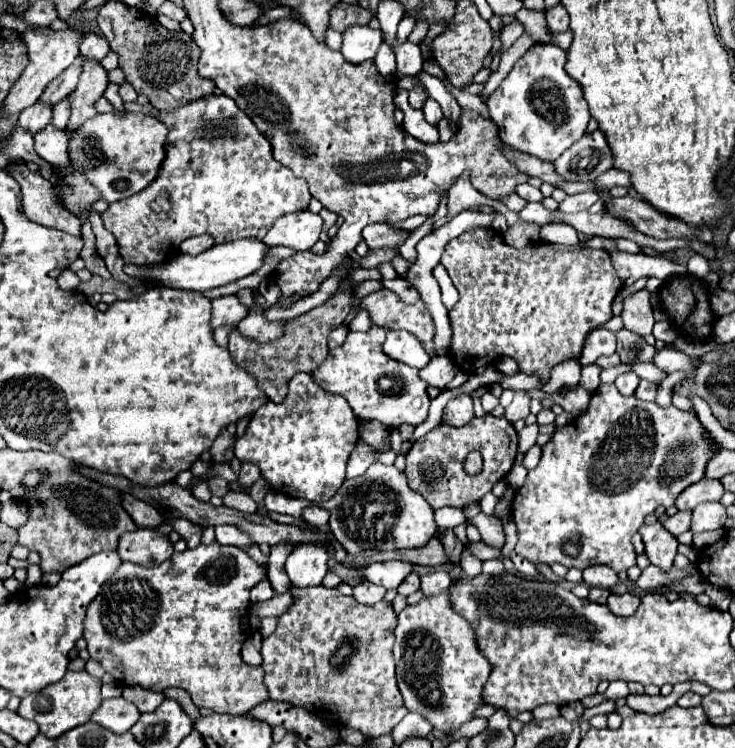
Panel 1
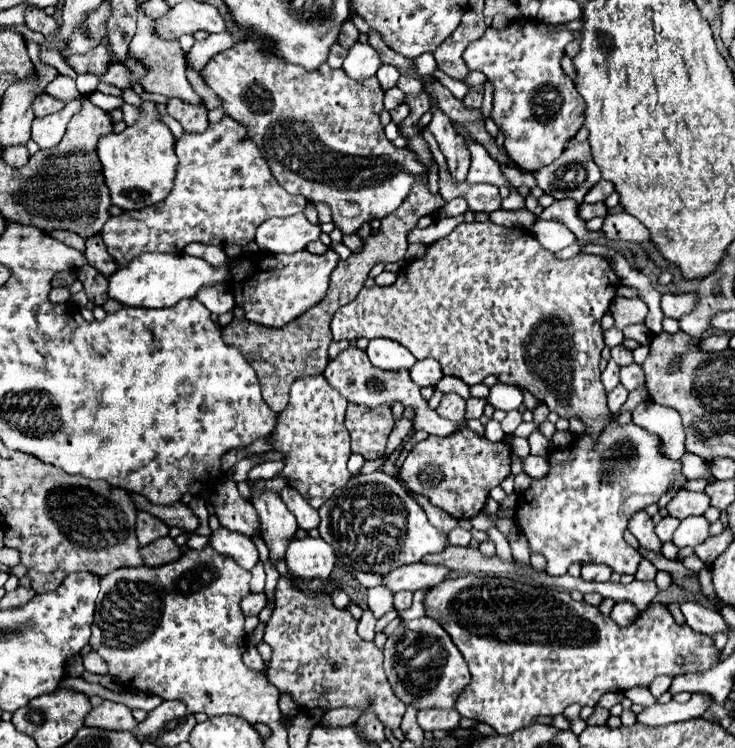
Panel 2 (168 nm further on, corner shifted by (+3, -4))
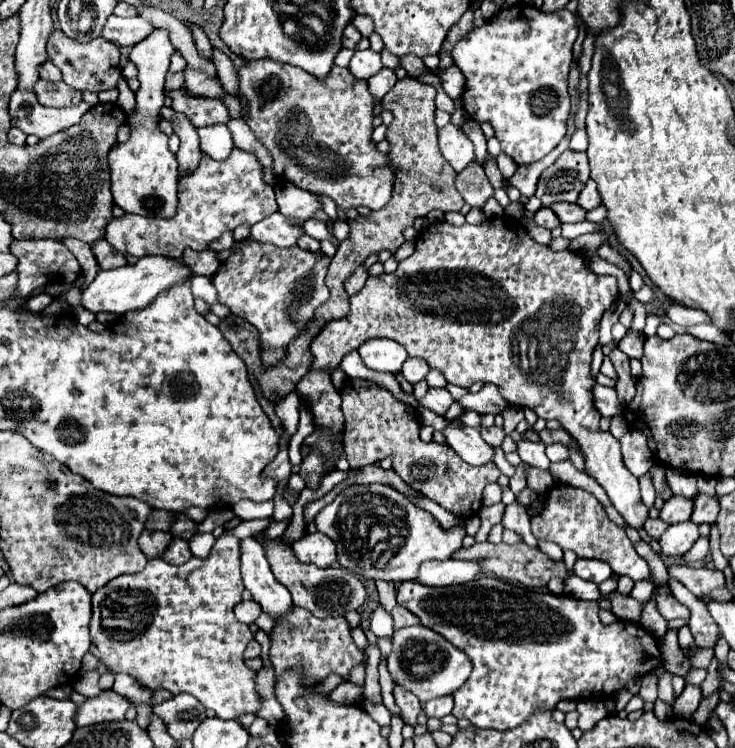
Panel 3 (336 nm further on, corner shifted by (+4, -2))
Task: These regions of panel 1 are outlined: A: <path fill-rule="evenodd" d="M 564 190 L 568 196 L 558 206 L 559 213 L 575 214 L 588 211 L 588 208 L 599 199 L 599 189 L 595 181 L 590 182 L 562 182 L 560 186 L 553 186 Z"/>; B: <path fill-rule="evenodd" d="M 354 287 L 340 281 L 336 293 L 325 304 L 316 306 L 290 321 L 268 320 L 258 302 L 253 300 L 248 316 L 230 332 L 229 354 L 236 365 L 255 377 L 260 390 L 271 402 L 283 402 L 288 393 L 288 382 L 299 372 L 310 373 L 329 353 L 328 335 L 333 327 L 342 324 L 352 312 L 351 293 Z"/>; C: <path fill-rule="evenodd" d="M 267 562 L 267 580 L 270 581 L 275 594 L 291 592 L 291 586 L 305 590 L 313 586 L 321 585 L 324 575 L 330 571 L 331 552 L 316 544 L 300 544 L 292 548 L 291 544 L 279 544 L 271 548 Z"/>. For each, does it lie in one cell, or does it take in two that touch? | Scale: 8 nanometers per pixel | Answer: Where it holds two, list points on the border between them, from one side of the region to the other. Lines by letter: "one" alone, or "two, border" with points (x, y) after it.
A: two, border (598, 193), (587, 190), (568, 195)
B: two, border (289, 321), (282, 335), (266, 343), (249, 339), (236, 329)
C: two, border (292, 548), (284, 562), (284, 571), (291, 585)

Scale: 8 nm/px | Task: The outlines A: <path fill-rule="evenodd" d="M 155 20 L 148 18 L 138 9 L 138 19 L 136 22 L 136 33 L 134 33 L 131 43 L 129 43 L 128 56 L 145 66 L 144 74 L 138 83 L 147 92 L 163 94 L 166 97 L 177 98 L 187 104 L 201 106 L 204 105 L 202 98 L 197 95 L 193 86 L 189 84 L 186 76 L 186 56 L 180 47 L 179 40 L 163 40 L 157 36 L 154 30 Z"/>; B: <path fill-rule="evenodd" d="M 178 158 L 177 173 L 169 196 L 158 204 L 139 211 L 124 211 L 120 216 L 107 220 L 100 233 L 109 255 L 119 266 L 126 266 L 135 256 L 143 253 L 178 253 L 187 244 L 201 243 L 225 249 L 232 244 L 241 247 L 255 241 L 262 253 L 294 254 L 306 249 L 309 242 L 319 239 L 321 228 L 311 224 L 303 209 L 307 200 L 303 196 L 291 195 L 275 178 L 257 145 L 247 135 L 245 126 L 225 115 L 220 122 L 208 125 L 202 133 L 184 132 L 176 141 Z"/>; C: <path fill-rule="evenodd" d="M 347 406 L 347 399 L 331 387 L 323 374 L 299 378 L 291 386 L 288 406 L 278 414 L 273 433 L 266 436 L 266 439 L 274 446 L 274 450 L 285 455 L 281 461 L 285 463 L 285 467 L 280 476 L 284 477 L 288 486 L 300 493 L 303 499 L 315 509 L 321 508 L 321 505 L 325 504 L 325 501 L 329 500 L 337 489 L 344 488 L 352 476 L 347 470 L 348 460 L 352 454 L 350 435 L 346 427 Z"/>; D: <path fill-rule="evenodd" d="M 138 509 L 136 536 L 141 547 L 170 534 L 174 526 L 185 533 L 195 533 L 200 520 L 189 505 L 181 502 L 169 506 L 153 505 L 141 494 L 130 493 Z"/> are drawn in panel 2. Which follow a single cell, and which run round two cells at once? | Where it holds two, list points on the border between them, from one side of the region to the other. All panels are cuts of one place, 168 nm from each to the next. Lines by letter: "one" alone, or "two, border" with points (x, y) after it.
A: one
B: two, border (302, 213), (297, 212), (286, 216), (273, 216), (267, 219), (256, 229), (254, 239)
C: one
D: two, border (138, 511), (148, 511), (155, 515), (169, 529)

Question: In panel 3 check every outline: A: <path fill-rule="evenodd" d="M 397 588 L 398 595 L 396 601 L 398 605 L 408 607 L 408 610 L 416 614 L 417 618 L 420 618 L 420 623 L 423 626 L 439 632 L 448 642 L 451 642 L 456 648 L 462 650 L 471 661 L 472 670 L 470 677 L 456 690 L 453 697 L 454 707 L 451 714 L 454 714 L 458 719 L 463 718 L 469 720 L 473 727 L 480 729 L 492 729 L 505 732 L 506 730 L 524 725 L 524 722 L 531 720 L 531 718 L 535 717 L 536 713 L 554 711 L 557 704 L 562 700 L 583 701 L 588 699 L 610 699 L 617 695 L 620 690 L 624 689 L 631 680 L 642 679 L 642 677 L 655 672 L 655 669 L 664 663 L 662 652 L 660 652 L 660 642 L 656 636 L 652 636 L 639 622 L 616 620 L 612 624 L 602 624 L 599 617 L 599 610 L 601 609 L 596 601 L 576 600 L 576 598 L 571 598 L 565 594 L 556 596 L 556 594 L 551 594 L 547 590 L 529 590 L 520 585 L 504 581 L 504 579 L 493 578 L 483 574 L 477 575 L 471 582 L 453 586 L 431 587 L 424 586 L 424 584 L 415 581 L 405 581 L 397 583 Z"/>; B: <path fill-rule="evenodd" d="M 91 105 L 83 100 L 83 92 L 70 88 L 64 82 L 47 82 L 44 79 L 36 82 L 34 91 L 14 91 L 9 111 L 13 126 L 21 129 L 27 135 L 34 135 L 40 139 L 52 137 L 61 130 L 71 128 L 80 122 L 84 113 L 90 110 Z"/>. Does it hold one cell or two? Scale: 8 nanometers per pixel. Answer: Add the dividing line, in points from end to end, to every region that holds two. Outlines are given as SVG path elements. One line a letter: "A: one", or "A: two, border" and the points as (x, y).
A: one
B: two, border (34, 91), (35, 97), (47, 106), (63, 107), (76, 104), (82, 100)

